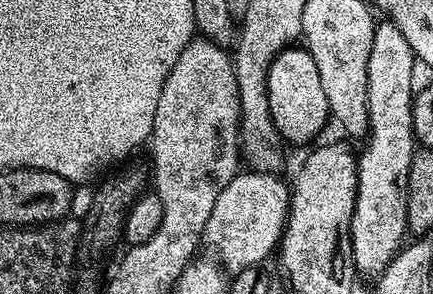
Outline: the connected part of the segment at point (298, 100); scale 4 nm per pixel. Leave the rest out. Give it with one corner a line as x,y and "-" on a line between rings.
303,46
285,47
268,67
268,104
270,117
281,140
288,143
308,143
316,139
330,123
325,91
314,59

